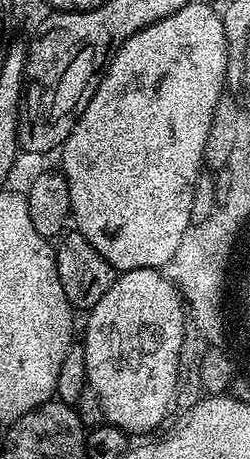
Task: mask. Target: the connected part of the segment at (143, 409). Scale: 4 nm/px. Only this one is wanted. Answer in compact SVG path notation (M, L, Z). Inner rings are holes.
M127 270L114 277L111 288L99 304L87 311L83 347L86 380L99 396L108 425L117 426L130 436L153 430L169 414L173 393L178 393L179 348L184 338L185 307L180 293L165 275L150 270Z

